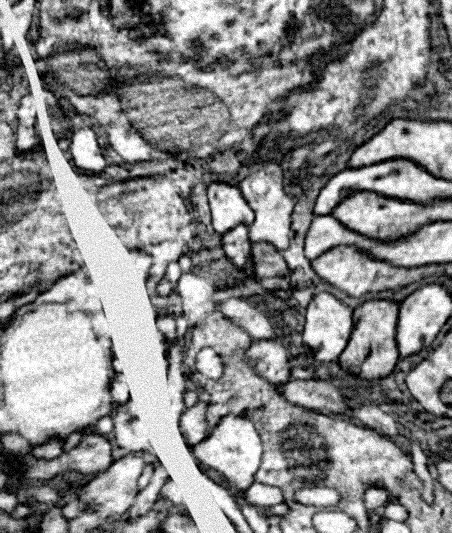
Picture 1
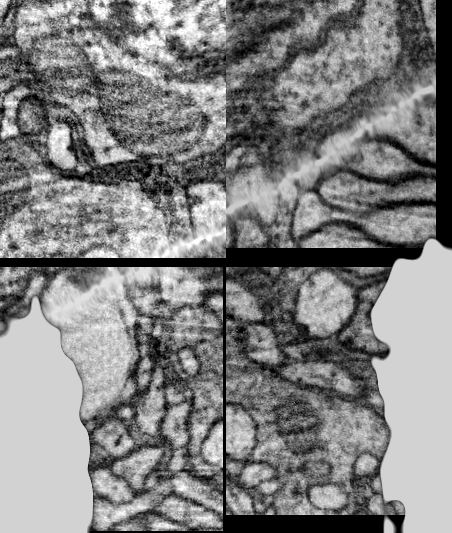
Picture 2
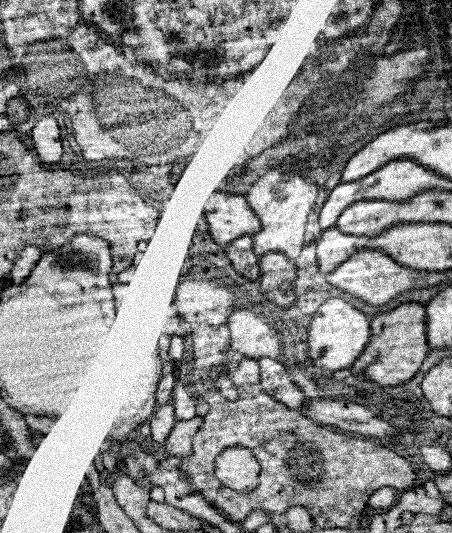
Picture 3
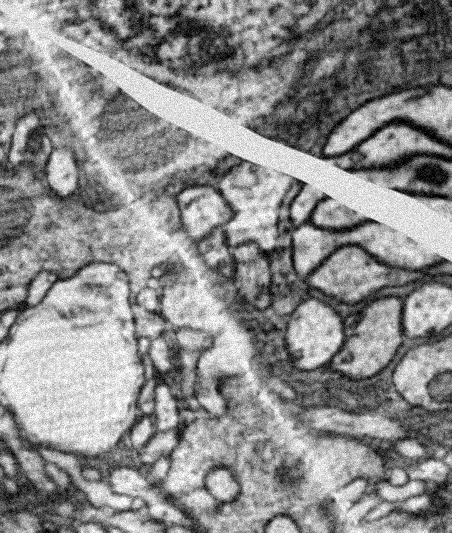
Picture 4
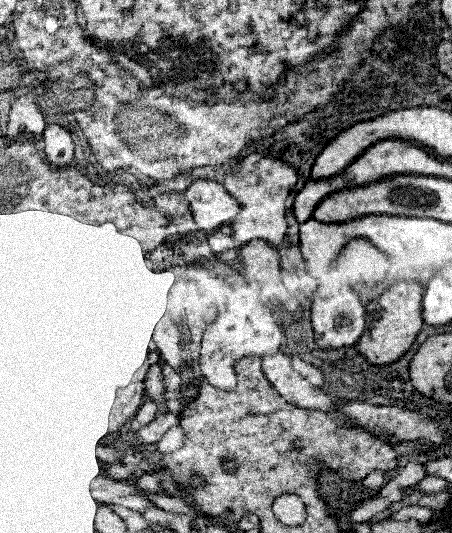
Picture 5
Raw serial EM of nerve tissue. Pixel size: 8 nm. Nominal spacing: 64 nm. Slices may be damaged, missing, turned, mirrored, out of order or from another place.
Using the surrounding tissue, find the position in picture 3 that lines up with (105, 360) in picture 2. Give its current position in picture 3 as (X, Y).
(86, 353)

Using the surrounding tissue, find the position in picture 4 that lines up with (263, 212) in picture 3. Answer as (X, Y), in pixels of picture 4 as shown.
(234, 205)

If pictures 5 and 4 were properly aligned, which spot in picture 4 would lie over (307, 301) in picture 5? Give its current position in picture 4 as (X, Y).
(287, 318)

